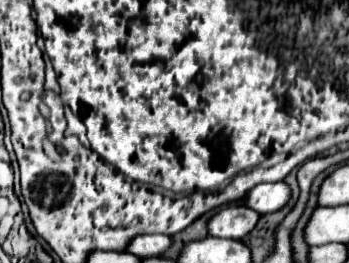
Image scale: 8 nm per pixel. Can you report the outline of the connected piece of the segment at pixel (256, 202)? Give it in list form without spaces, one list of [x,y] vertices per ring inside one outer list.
[[[284,182],[258,184],[244,196],[244,204],[258,214],[270,214],[280,210],[290,198],[290,188]]]

